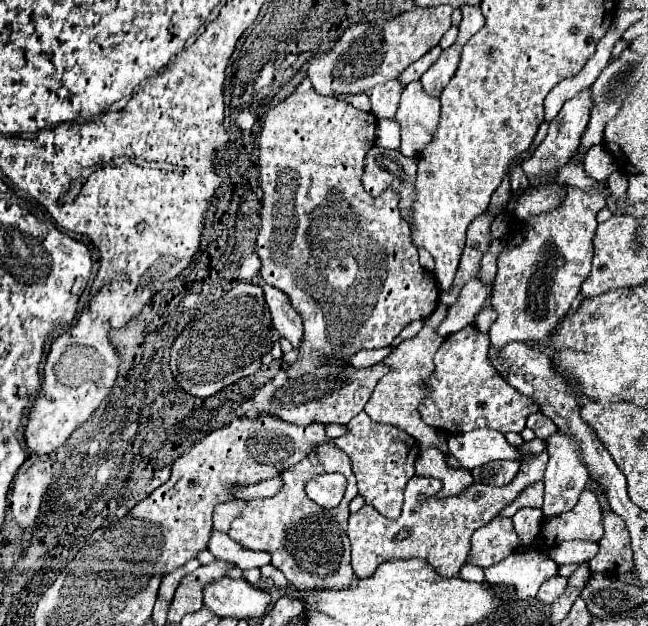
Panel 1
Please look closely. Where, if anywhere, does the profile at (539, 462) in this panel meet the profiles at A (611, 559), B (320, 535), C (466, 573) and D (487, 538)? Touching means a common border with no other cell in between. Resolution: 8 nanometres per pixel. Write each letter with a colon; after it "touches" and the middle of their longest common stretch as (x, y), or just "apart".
A: apart
B: touches (350, 546)
C: touches (460, 568)
D: touches (475, 531)

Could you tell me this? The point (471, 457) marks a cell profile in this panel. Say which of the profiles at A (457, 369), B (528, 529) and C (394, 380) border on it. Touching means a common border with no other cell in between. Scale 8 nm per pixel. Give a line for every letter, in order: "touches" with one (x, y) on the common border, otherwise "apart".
A: touches (475, 429)
B: apart
C: touches (452, 454)

